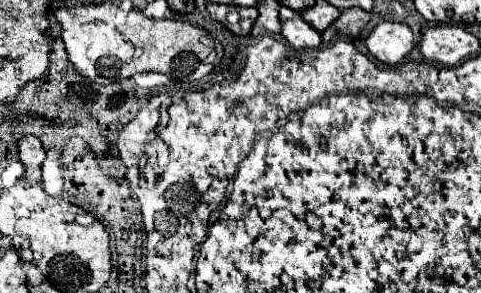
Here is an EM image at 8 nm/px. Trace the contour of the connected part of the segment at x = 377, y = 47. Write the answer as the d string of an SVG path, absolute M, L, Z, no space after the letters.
M382 21L366 37L366 47L378 61L396 65L414 49L414 35L404 23Z

